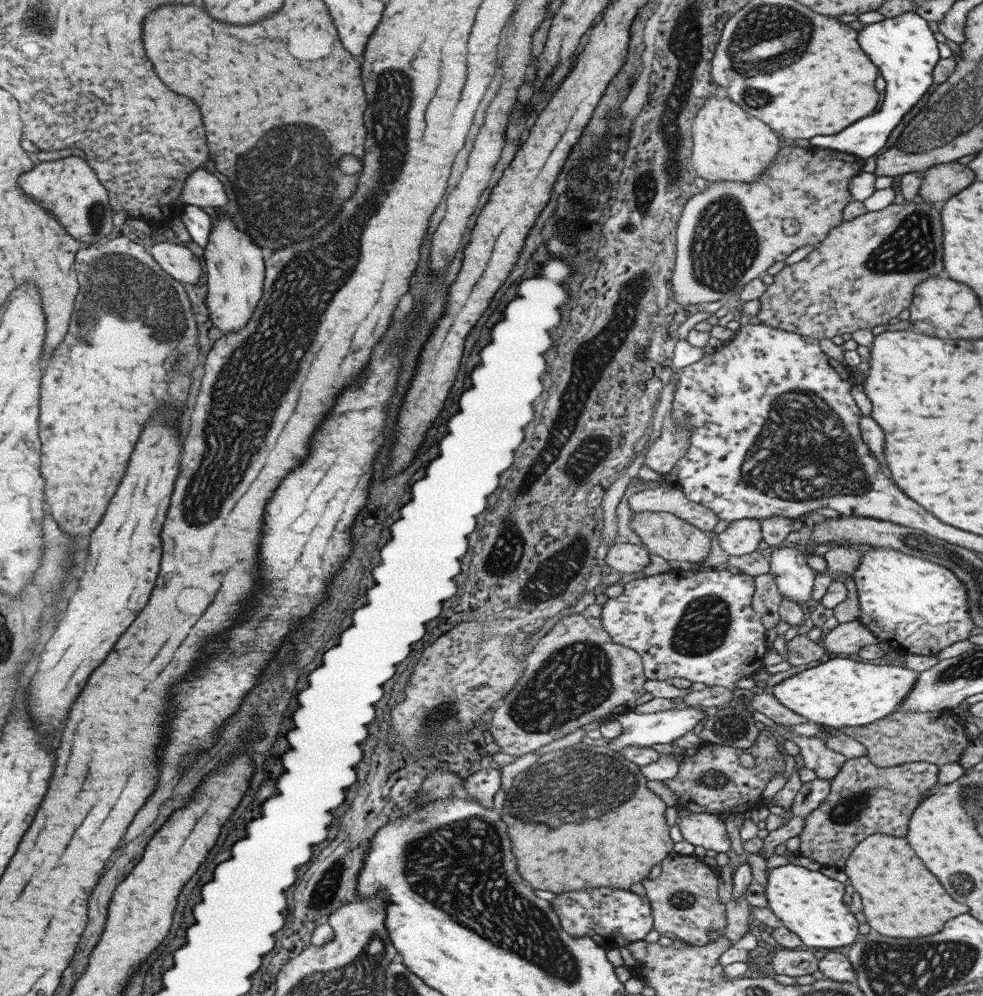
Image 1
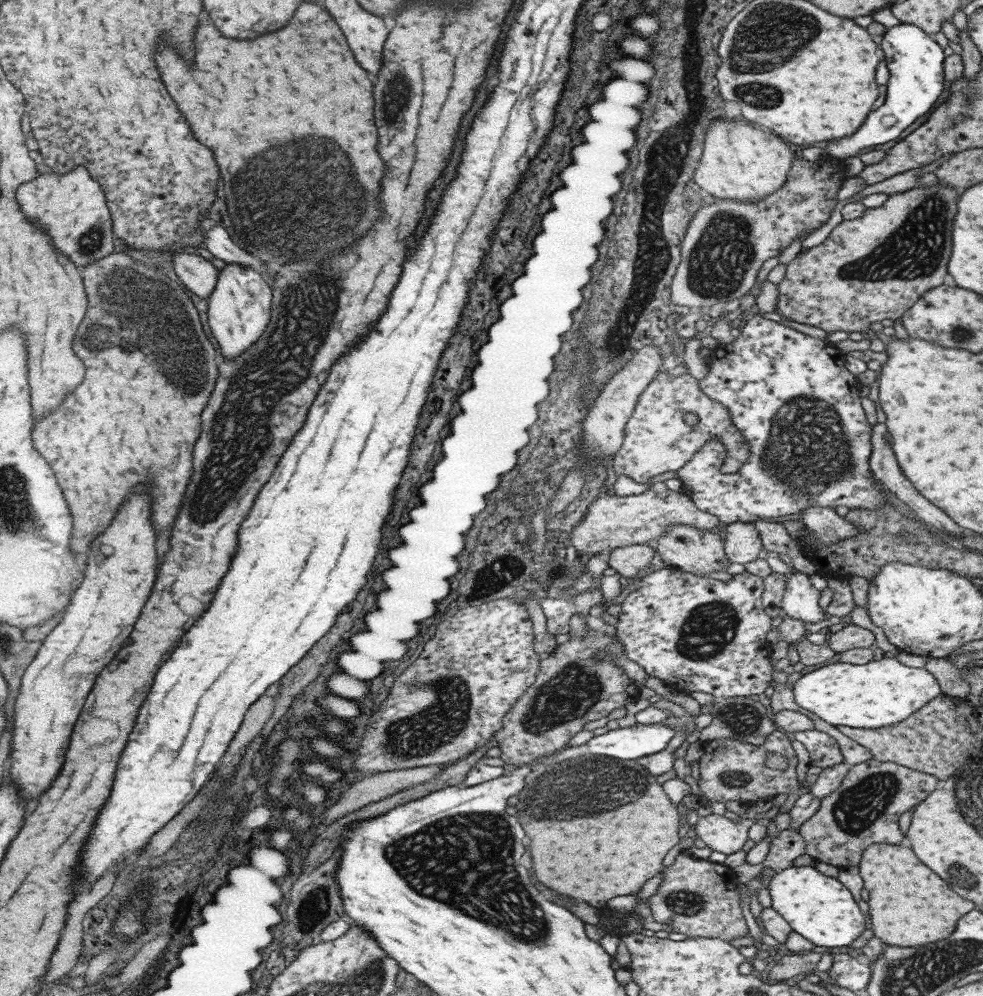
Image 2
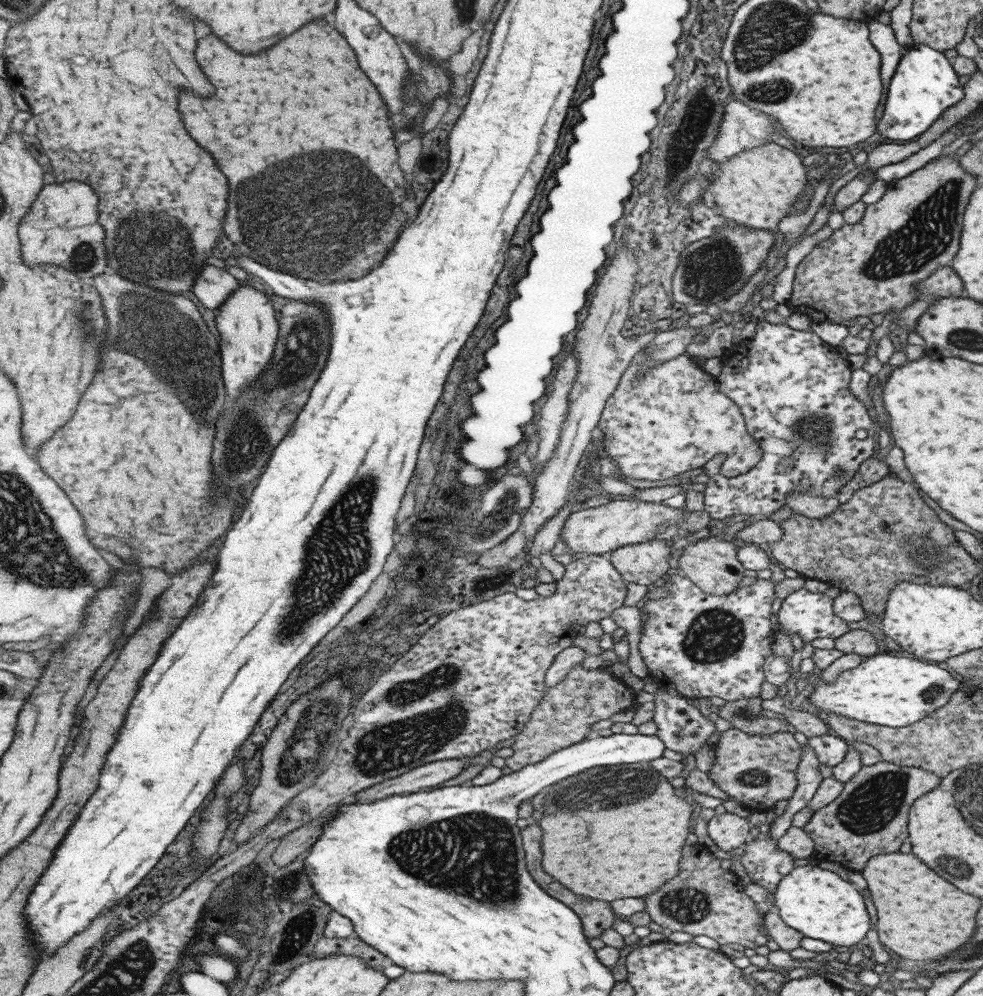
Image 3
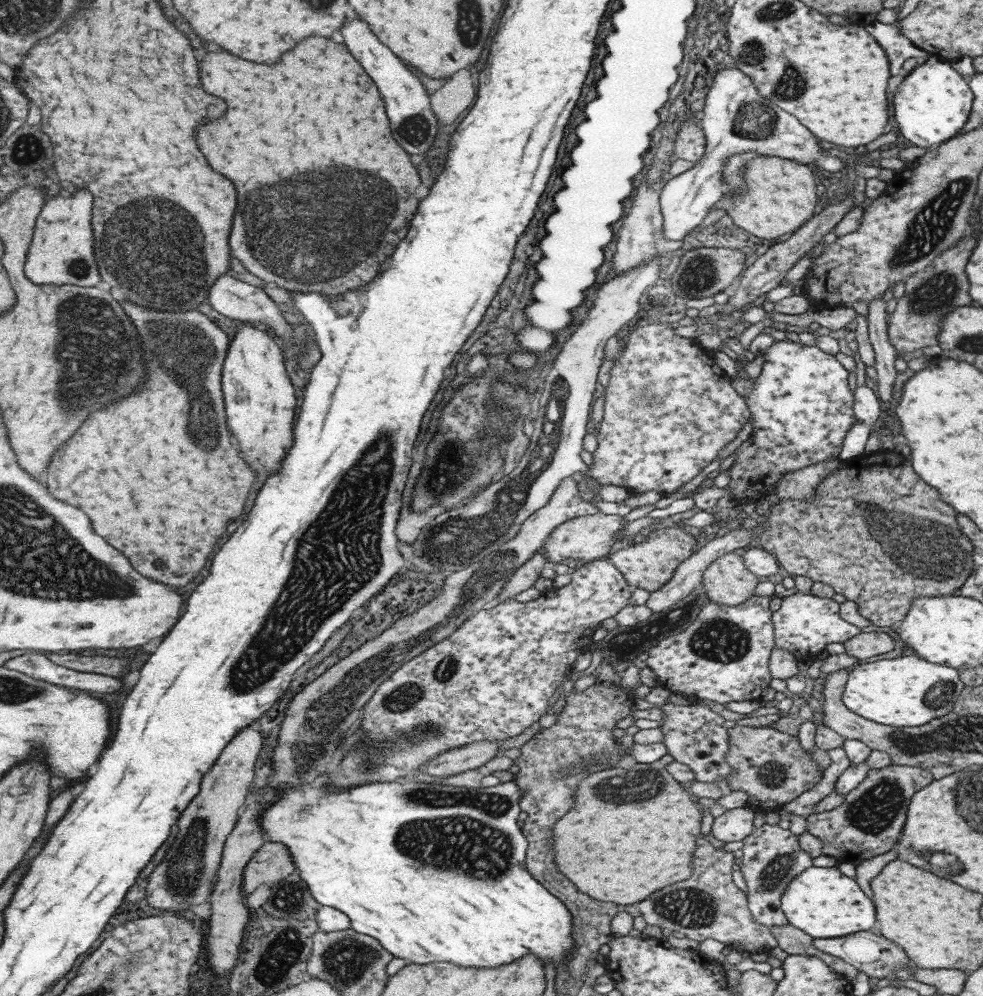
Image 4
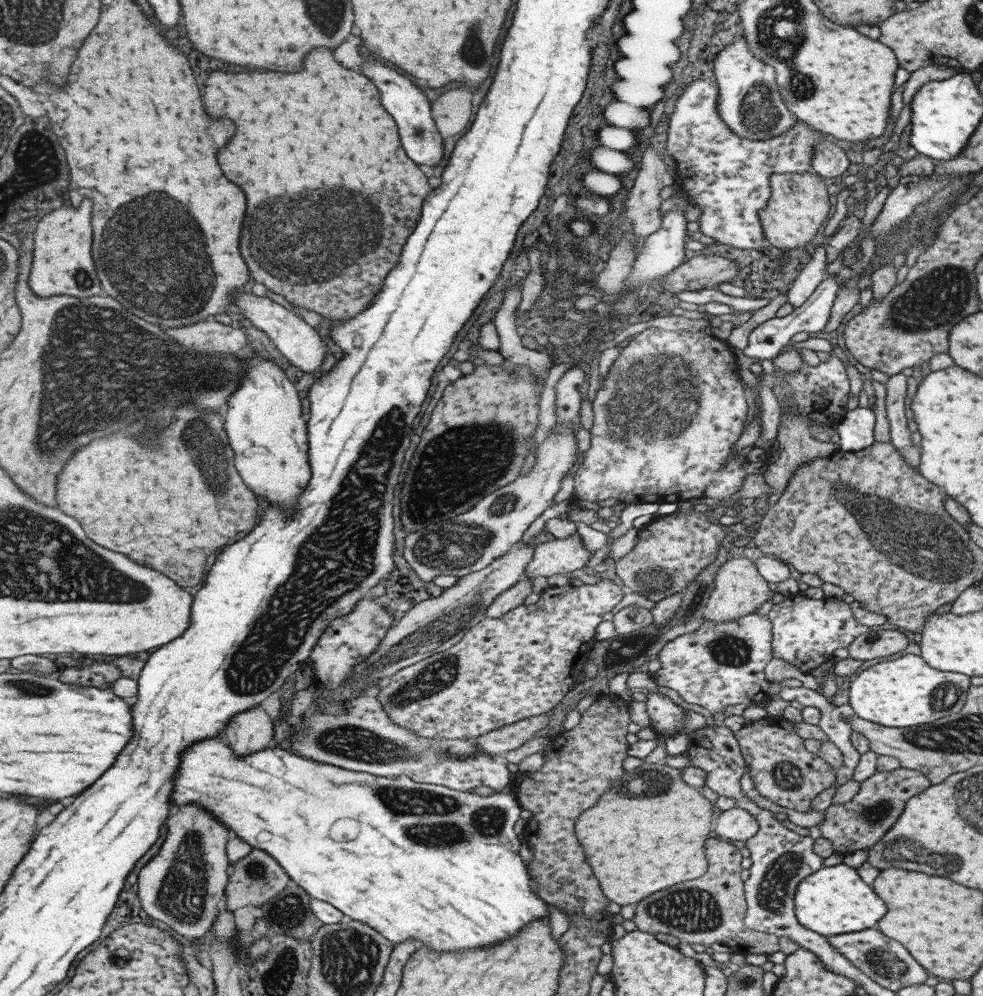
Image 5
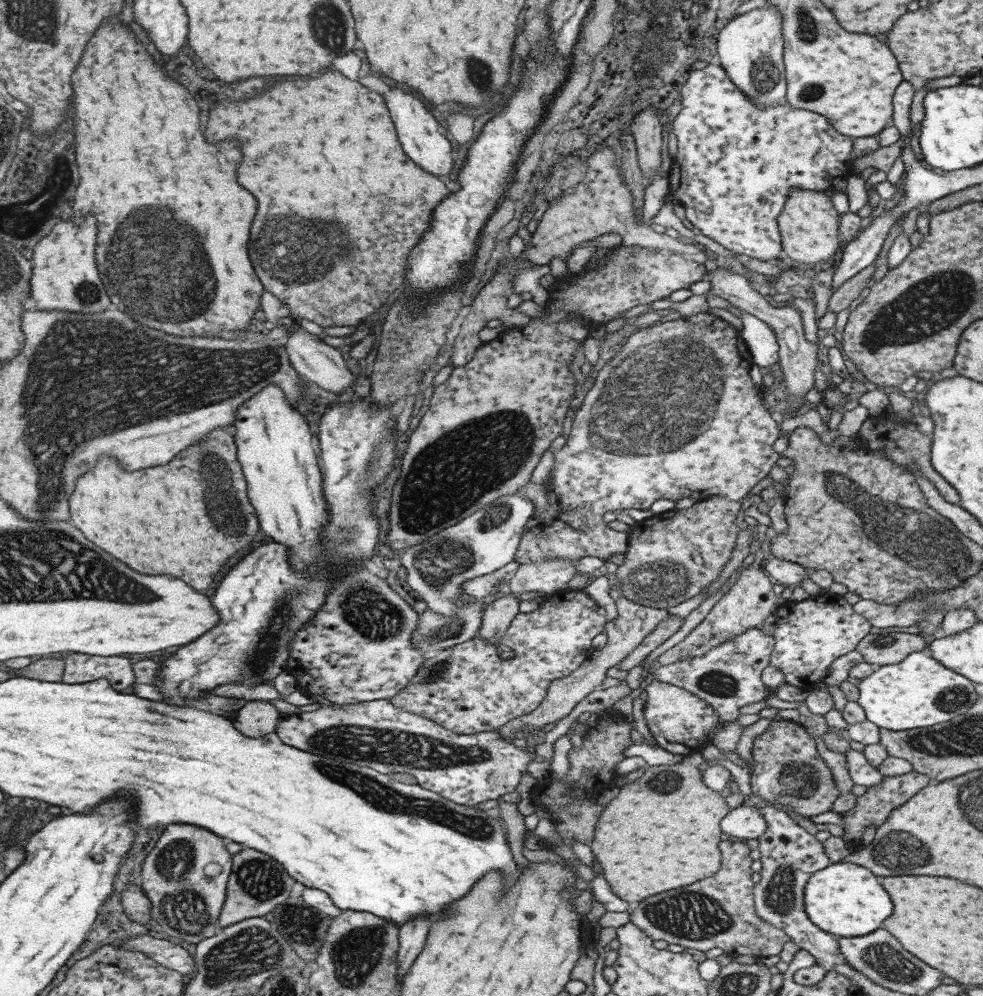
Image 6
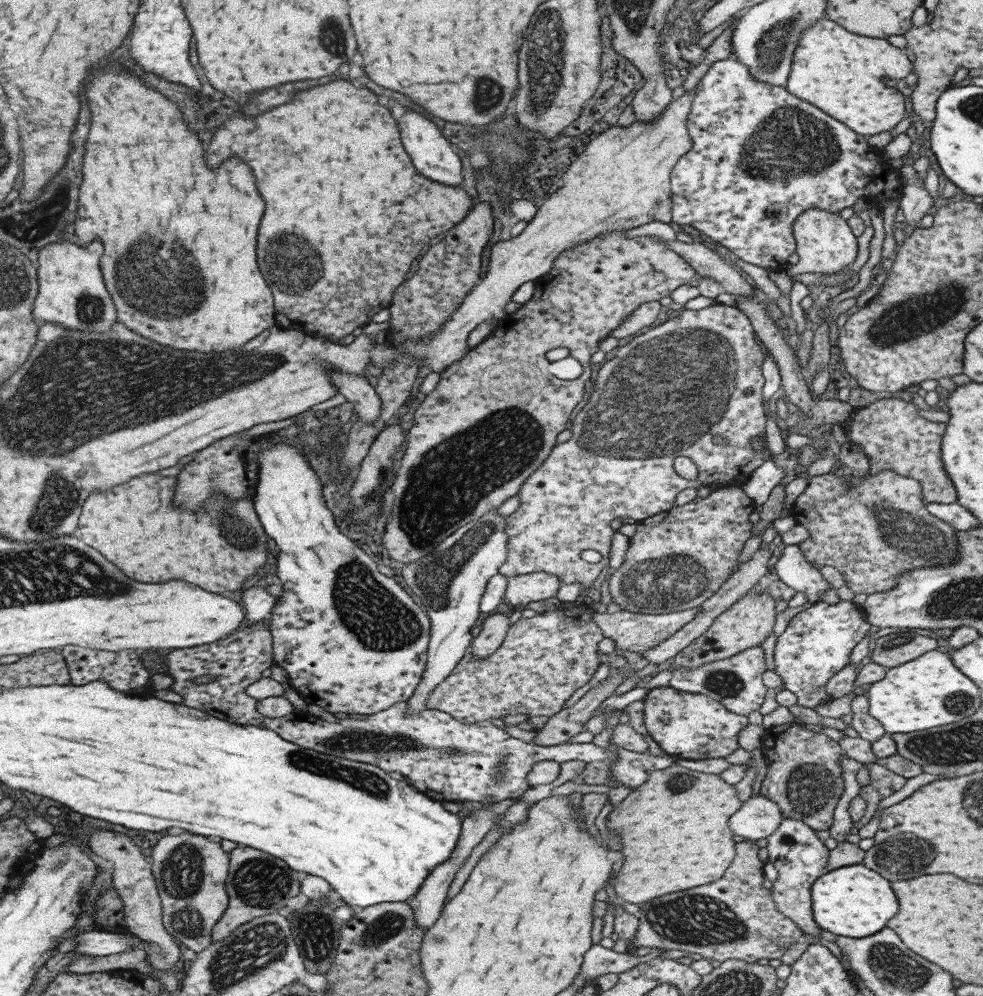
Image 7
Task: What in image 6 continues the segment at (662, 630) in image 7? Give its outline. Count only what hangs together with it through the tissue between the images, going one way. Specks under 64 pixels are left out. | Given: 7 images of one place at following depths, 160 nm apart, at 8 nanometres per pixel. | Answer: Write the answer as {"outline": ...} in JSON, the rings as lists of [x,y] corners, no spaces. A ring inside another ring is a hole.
{"outline":[[[619,596],[615,600],[617,616],[614,620],[604,624],[602,633],[607,636],[607,642],[601,649],[593,650],[591,654],[567,676],[552,680],[549,686],[546,686],[546,696],[543,702],[528,714],[521,715],[513,720],[502,724],[498,728],[498,733],[507,741],[513,740],[518,735],[525,734],[528,730],[538,730],[545,724],[557,723],[564,716],[567,716],[574,706],[589,692],[593,692],[595,688],[601,684],[603,678],[607,675],[607,670],[616,667],[626,655],[633,650],[643,638],[647,637],[649,632],[653,632],[653,628],[667,620],[671,614],[666,609],[656,609],[651,607],[639,606],[623,596]]]}

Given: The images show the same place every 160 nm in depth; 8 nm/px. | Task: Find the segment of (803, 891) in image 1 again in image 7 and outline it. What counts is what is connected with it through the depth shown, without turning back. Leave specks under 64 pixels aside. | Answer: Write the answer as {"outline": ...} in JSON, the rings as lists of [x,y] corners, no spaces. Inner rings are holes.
{"outline":[[[862,863],[842,866],[818,876],[810,886],[810,907],[816,925],[837,937],[863,938],[879,932],[897,912],[889,882]]]}

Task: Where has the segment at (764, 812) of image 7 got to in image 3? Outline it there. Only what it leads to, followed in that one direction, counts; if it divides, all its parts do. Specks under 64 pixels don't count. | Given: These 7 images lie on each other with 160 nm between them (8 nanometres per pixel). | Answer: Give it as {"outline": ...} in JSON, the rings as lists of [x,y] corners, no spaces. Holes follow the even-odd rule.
{"outline":[[[727,812],[714,815],[706,823],[707,836],[721,851],[730,854],[748,840],[750,827],[745,817]]]}

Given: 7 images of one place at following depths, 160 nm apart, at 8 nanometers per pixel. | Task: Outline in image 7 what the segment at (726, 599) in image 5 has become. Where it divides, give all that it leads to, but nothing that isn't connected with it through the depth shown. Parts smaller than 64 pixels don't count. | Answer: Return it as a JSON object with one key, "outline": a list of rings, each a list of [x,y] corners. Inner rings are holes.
{"outline":[[[764,582],[751,588],[742,595],[733,605],[729,606],[711,622],[711,626],[703,632],[703,636],[691,641],[684,649],[671,657],[671,665],[684,667],[698,667],[708,662],[715,662],[729,658],[746,648],[757,646],[772,632],[775,620],[775,601],[771,596],[763,594]]]}

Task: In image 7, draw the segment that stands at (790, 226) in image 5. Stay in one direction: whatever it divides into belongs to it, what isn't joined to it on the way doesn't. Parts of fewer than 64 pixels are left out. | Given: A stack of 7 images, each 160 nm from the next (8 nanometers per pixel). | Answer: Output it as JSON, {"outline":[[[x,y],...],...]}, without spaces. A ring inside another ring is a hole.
{"outline":[[[811,208],[797,215],[792,222],[792,235],[795,239],[797,263],[786,268],[787,274],[791,276],[802,272],[831,274],[850,265],[857,254],[856,236],[851,232],[846,220],[825,210]]]}

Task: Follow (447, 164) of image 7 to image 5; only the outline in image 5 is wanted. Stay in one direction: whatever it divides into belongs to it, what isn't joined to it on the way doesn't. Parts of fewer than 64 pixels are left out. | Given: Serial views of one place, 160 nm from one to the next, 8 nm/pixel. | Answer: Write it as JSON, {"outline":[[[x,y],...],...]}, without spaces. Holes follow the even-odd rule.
{"outline":[[[363,58],[363,74],[369,74],[369,78],[373,78],[375,88],[379,90],[381,96],[381,106],[385,108],[385,112],[391,114],[393,122],[397,124],[397,132],[399,132],[399,142],[401,148],[405,150],[407,158],[411,158],[415,164],[434,167],[441,162],[443,155],[443,139],[437,132],[436,126],[431,119],[430,104],[425,98],[423,92],[411,84],[407,78],[403,78],[401,74],[397,74],[395,70],[383,66],[377,60],[371,58]]]}

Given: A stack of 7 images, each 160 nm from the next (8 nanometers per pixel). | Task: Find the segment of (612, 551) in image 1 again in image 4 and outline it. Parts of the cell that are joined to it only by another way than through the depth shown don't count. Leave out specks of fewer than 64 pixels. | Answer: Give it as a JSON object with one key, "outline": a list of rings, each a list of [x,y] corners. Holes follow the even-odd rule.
{"outline":[[[679,524],[675,527],[664,527],[651,531],[643,541],[613,552],[608,560],[627,585],[651,593],[664,586],[673,576],[675,568],[691,556],[691,548],[695,546],[696,539],[696,536],[685,533]]]}

